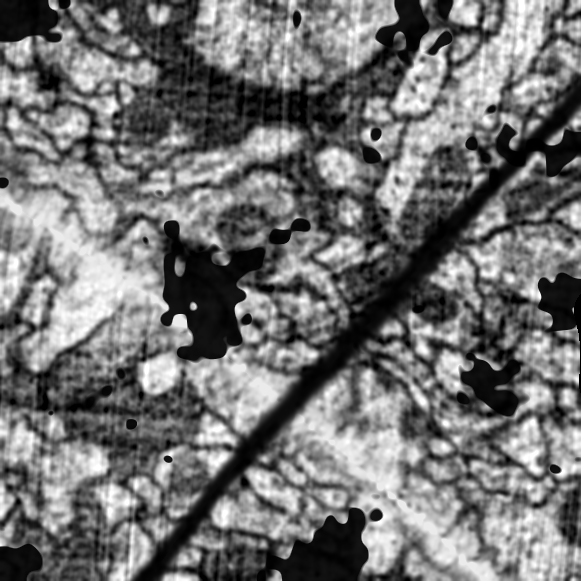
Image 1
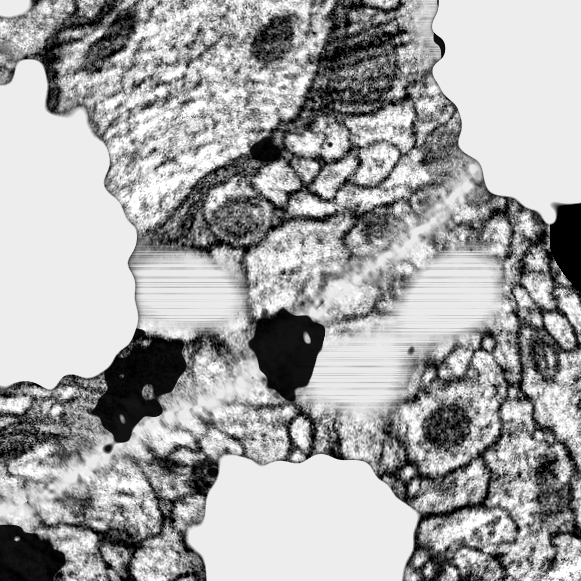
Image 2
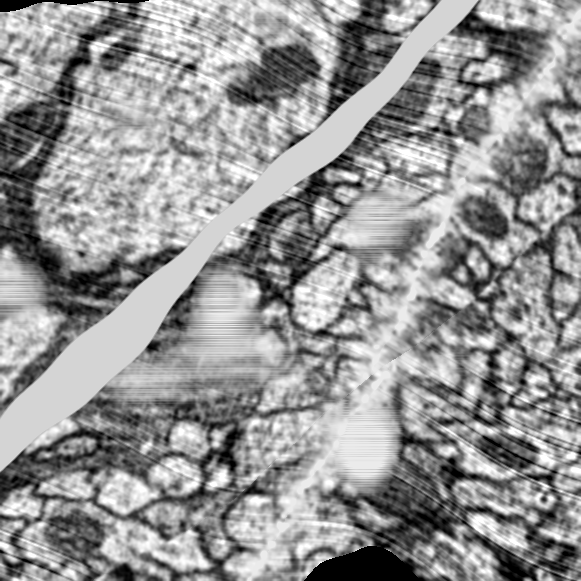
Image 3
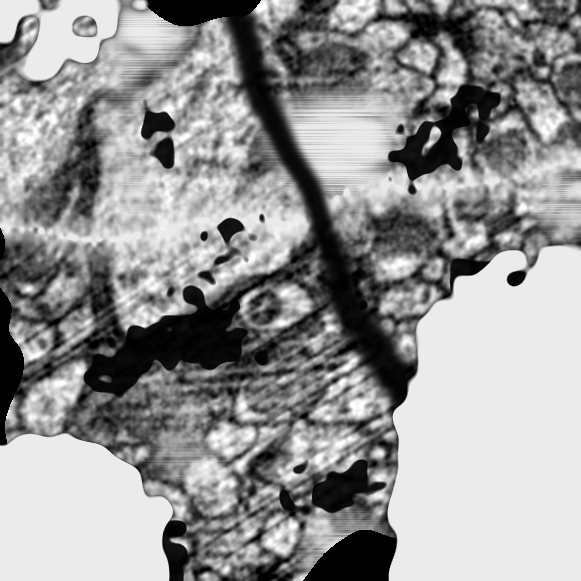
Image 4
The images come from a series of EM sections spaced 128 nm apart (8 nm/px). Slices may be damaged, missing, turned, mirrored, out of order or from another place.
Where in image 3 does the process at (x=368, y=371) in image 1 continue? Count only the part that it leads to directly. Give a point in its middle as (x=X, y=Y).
(x=318, y=524)

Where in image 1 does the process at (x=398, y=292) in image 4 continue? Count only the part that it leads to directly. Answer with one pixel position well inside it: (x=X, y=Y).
(x=527, y=260)

